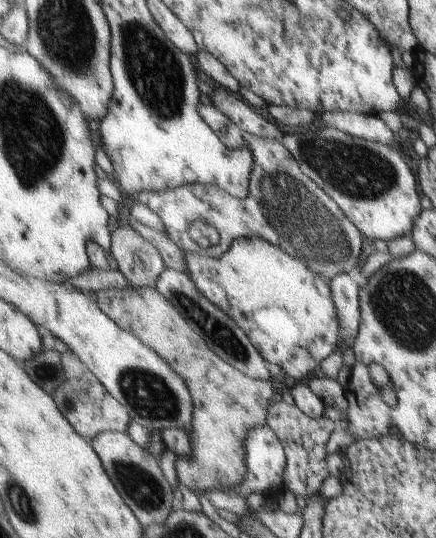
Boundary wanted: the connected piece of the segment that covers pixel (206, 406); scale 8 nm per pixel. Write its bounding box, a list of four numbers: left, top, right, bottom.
[94,288,273,494]

